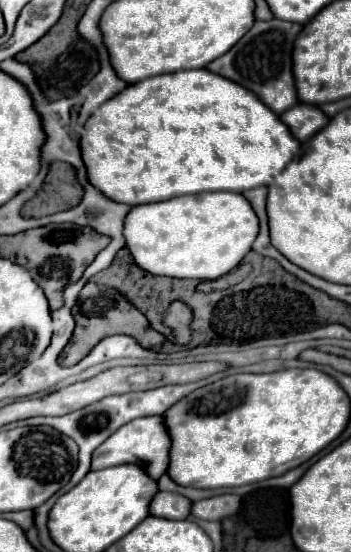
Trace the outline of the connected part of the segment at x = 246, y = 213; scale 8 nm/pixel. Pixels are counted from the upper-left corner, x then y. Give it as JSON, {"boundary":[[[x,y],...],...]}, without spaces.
{"boundary":[[[197,193],[133,207],[125,219],[125,239],[135,263],[153,275],[219,279],[251,251],[257,227],[257,215],[241,193]]]}

